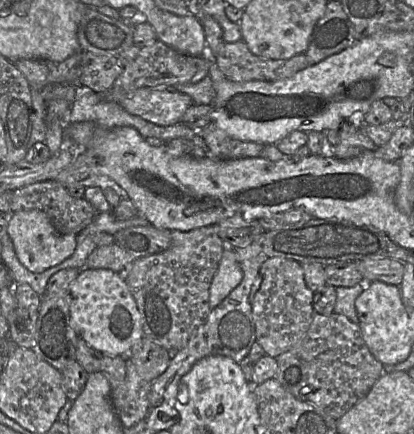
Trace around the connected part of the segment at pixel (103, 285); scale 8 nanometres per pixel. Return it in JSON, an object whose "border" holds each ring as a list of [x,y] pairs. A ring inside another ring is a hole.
{"border":[[[80,269],[69,287],[70,317],[77,336],[103,355],[129,355],[132,347],[144,335],[142,316],[127,281],[116,272],[98,269]]]}

